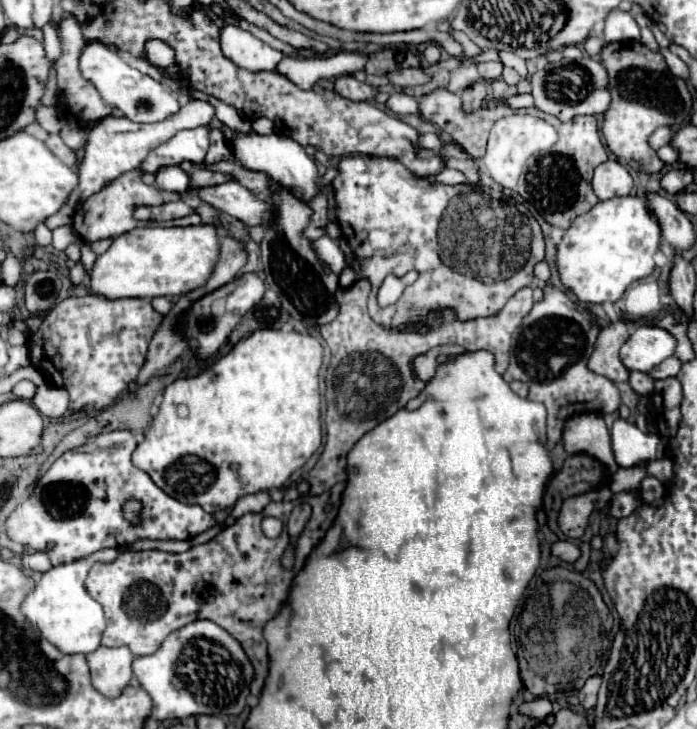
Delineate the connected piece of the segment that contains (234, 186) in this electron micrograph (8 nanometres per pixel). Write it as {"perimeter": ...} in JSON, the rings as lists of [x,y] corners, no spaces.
{"perimeter":[[[237,181],[221,183],[215,187],[199,187],[193,189],[193,193],[197,193],[199,199],[207,201],[215,209],[243,221],[247,227],[255,227],[273,219],[271,203],[259,201]]]}

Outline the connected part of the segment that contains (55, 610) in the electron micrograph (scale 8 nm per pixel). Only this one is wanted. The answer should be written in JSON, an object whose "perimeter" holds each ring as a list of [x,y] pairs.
{"perimeter":[[[101,549],[89,557],[77,559],[75,563],[67,563],[65,567],[53,567],[51,571],[43,573],[35,589],[23,601],[23,613],[31,621],[31,625],[39,627],[41,635],[53,643],[63,653],[91,653],[101,643],[101,633],[105,629],[103,607],[87,593],[85,579],[93,563],[103,561],[109,563],[119,555],[119,549]]]}

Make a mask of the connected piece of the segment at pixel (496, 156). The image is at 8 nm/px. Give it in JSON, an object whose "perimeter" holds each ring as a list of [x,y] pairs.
{"perimeter":[[[509,115],[509,117],[501,117],[491,133],[489,133],[489,143],[487,143],[487,153],[481,159],[481,167],[485,169],[485,173],[497,181],[501,187],[509,187],[513,189],[517,185],[521,167],[525,165],[525,161],[543,149],[551,149],[557,143],[557,131],[553,125],[549,125],[543,119],[531,117],[531,115]]]}

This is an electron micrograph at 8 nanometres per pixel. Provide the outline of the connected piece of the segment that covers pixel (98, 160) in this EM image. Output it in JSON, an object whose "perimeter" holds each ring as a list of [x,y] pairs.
{"perimeter":[[[183,99],[181,109],[159,123],[133,123],[125,117],[121,119],[105,117],[101,125],[97,125],[93,131],[87,133],[85,155],[83,161],[79,163],[79,185],[75,193],[71,193],[67,205],[79,207],[87,197],[91,197],[91,193],[97,193],[107,181],[113,181],[115,177],[137,169],[151,149],[171,139],[177,131],[207,127],[213,117],[215,117],[215,107],[209,101],[199,101],[199,99]]]}

